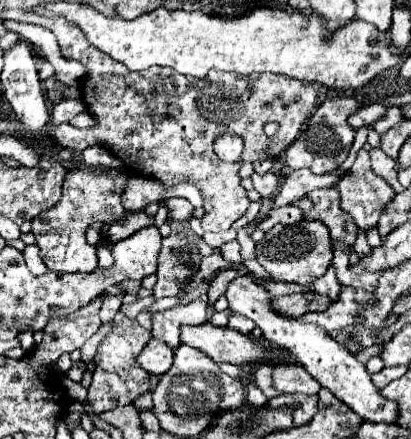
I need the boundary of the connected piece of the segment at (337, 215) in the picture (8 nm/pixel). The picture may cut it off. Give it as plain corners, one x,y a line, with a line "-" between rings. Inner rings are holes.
323,188
311,190
307,198
313,202
311,212
303,214
303,220
321,220
329,230
333,240
341,240
345,244
355,244
357,238
357,224
353,216
341,210
339,206
339,190
337,188

